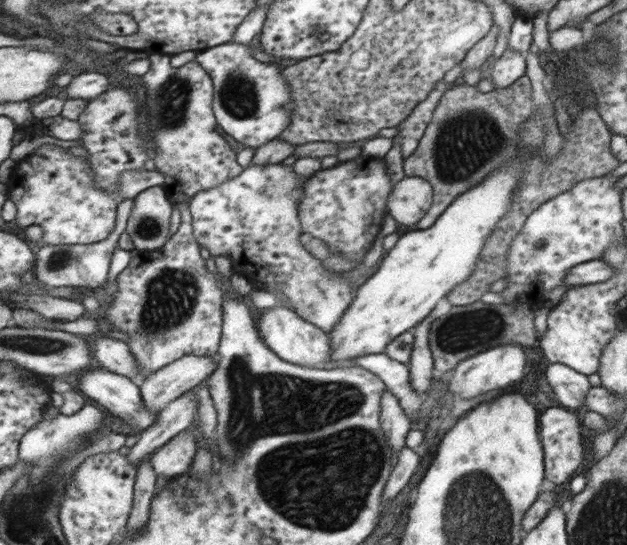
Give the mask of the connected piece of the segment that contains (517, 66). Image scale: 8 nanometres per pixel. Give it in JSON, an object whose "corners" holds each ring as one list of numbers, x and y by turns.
{"corners":[[507,48,501,57,495,59,490,77,495,88,506,88,525,75,525,58,521,52]]}

